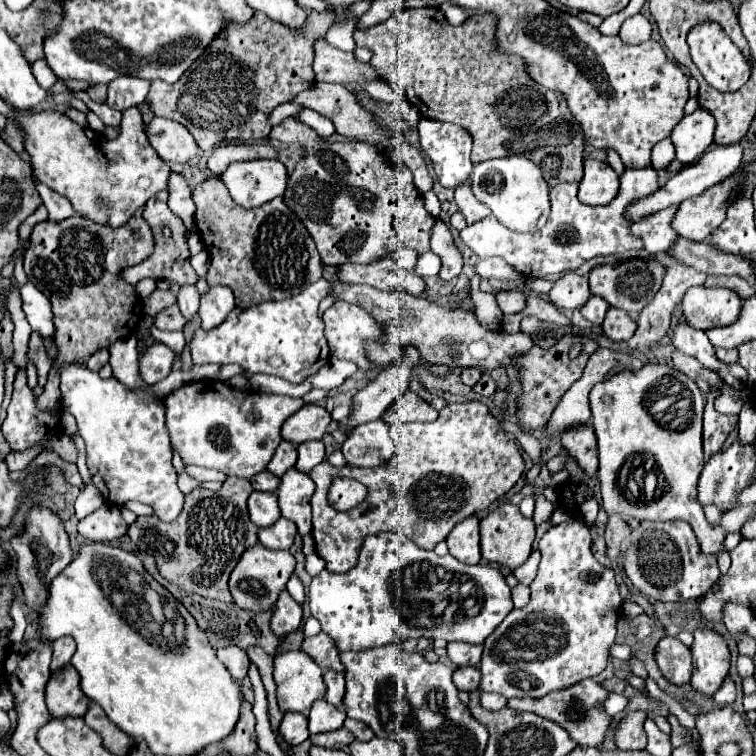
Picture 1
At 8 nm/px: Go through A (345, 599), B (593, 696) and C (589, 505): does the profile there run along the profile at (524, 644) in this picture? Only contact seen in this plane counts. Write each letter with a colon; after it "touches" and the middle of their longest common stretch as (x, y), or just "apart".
A: touches (497, 626)
B: touches (549, 693)
C: touches (583, 522)

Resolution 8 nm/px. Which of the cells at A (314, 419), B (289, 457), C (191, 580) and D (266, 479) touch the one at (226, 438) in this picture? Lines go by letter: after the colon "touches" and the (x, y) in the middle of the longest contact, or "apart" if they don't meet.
A: touches (287, 418)
B: touches (274, 453)
C: touches (238, 477)
D: touches (258, 473)

